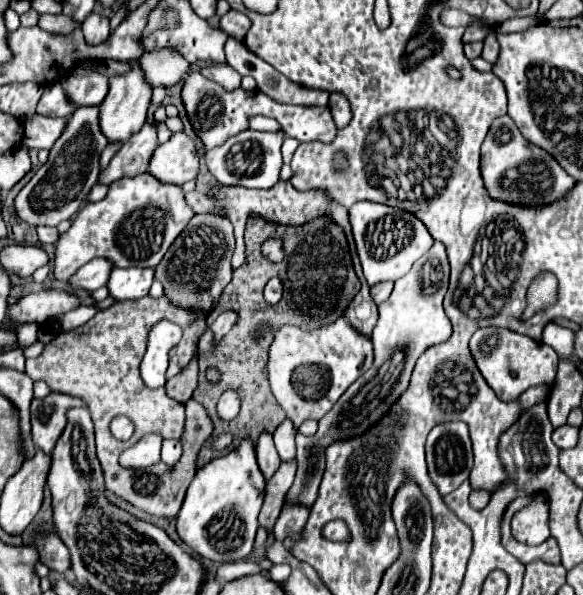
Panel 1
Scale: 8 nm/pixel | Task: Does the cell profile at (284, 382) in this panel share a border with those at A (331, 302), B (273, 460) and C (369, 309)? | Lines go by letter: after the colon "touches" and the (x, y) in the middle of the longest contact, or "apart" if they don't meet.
A: touches (267, 355)
B: apart
C: touches (355, 327)

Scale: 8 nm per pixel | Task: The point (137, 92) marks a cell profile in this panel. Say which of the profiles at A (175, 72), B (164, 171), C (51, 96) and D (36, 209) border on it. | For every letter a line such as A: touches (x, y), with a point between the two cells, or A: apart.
A: touches (143, 76)
B: apart
C: apart
D: touches (99, 126)

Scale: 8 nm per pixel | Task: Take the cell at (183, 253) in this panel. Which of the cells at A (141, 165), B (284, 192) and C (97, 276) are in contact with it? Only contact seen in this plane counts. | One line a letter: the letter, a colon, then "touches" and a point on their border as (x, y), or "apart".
A: apart
B: touches (233, 231)
C: apart

